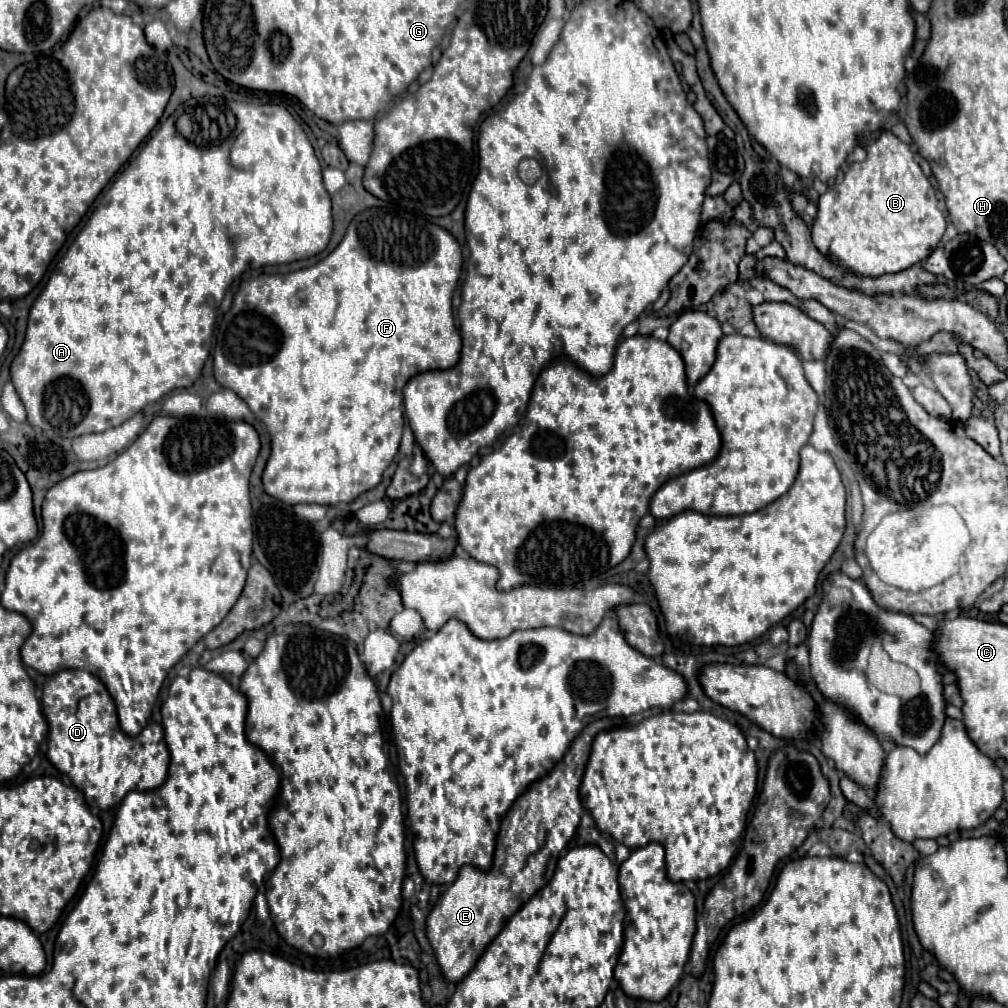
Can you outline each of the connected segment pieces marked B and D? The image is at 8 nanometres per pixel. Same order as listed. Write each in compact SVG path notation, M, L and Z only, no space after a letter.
M883 131L873 143L865 143L867 159L861 163L851 163L841 183L835 183L825 195L819 197L817 217L811 227L813 243L821 247L821 235L829 237L829 247L823 247L825 255L845 269L859 275L883 275L903 271L919 261L923 261L941 241L945 233L945 217L937 207L935 189L923 175L921 167L915 163L909 145L899 141L893 133Z
M65 669L47 679L41 695L43 715L49 723L47 739L47 757L49 761L65 775L71 777L73 785L87 797L89 803L95 803L99 809L117 807L129 791L149 791L163 785L169 769L169 749L163 741L163 727L149 723L137 737L121 733L117 721L117 709L107 693L107 687L85 669Z

